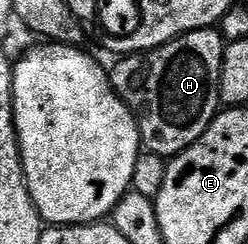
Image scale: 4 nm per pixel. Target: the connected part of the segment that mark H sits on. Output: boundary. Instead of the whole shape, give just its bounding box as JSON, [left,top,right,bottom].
[110,28,224,159]

